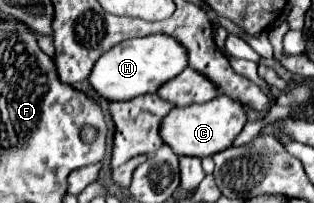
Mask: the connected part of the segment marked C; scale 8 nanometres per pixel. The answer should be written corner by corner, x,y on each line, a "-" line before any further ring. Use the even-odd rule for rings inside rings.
219,95
209,103
189,105
189,107
175,107
161,123
161,139
169,145
177,155
191,155
191,157
207,157
215,155
233,145
235,137
247,123
247,109
243,103

